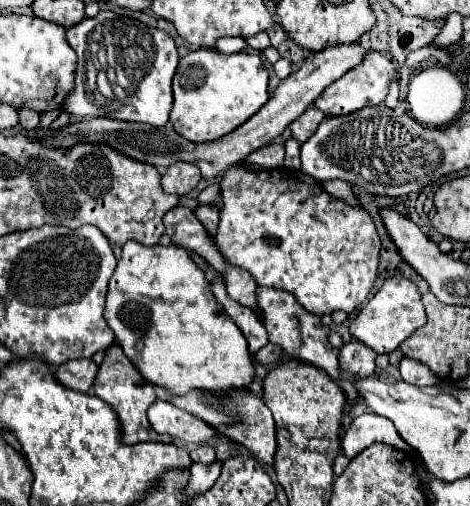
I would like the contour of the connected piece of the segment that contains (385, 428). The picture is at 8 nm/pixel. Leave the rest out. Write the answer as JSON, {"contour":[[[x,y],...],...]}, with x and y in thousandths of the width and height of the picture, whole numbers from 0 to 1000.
{"contour":[[[777,816],[777,820],[755,824],[743,848],[734,848],[726,883],[730,883],[734,903],[751,907],[789,875],[828,875],[840,887],[874,895],[874,883],[849,864],[845,848],[832,836],[823,836],[819,824],[806,824],[798,816]]]}

